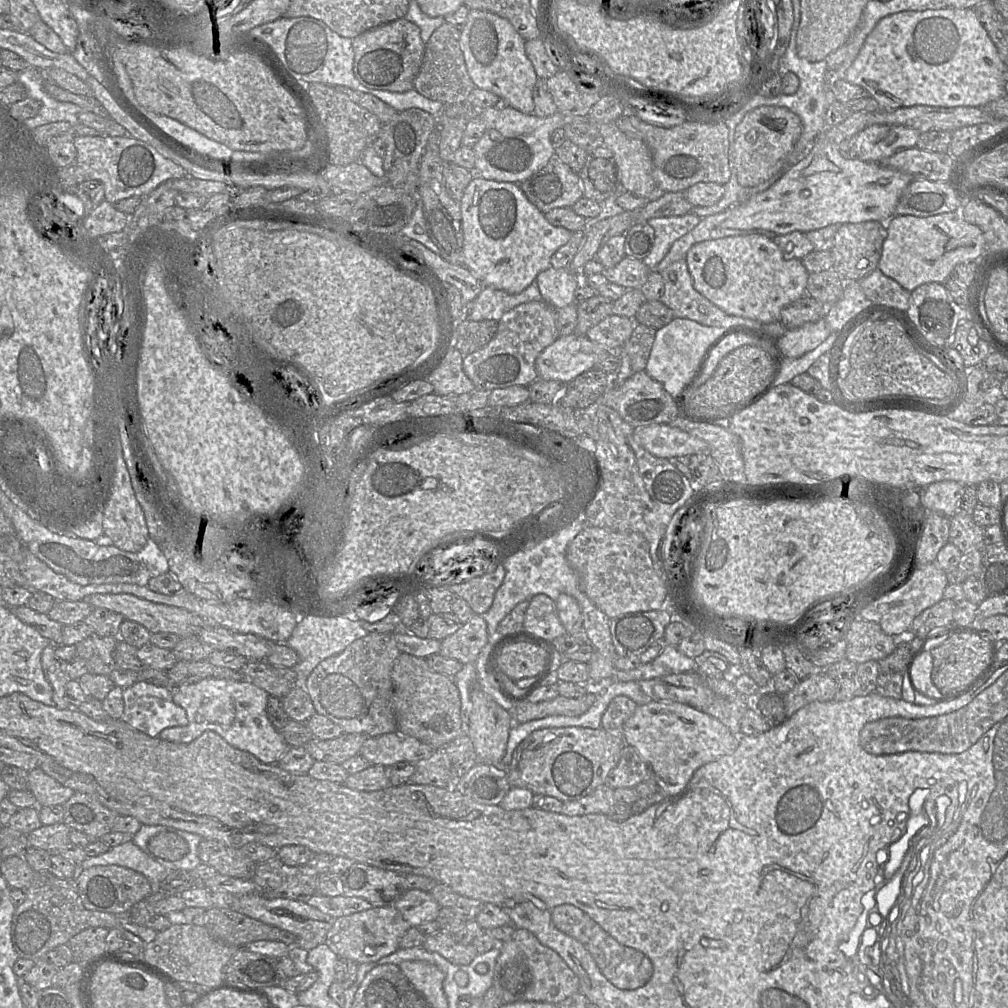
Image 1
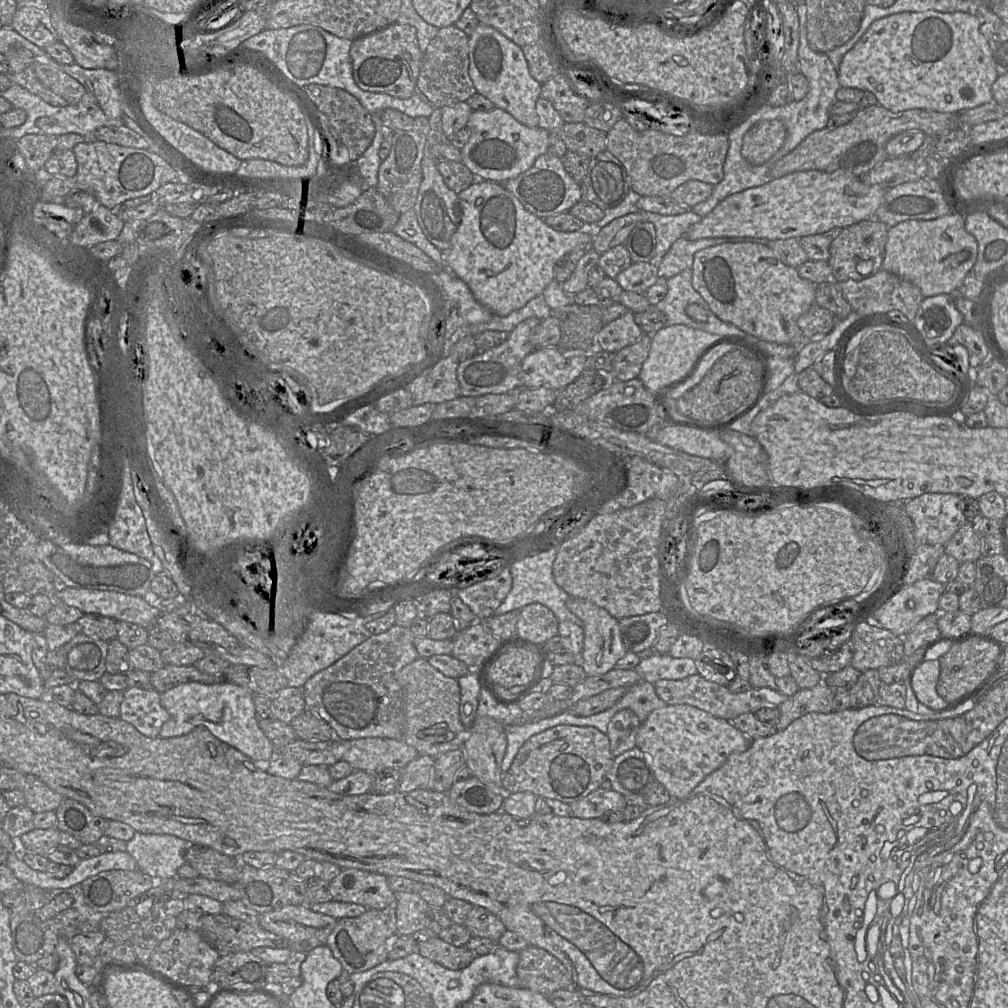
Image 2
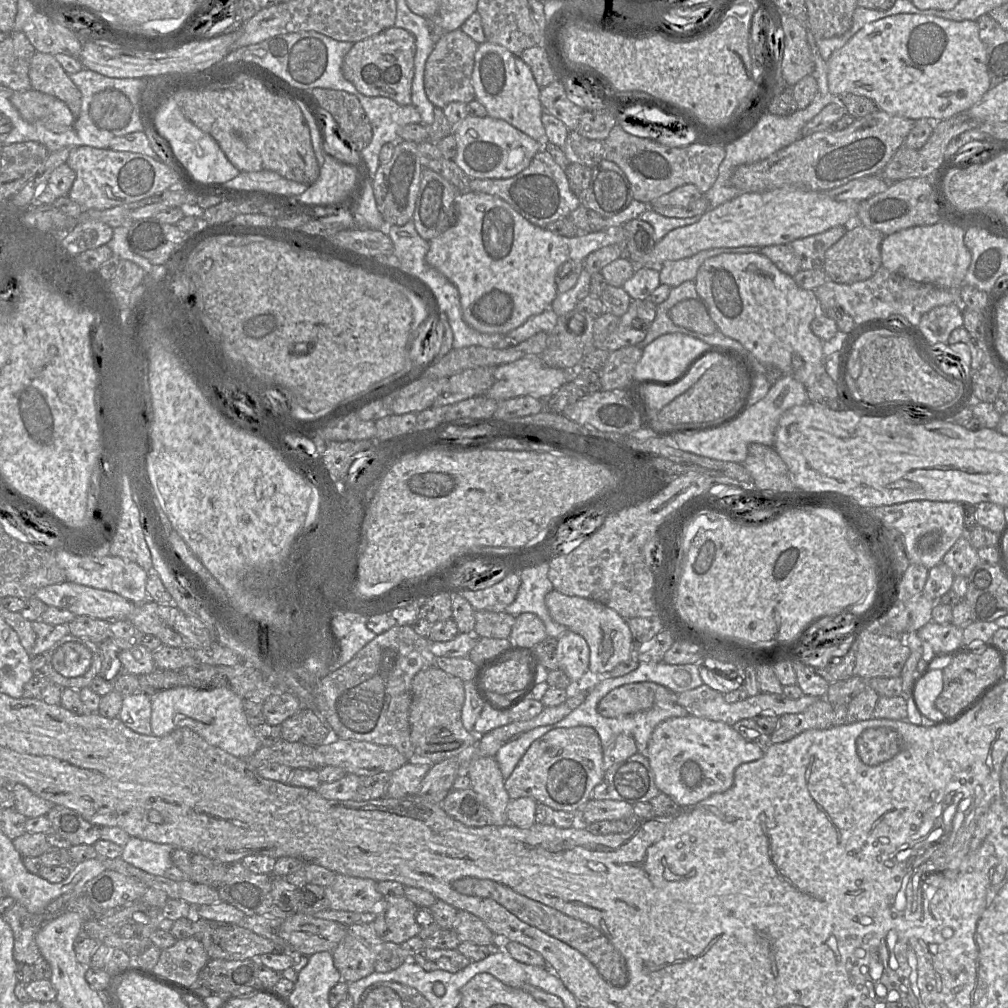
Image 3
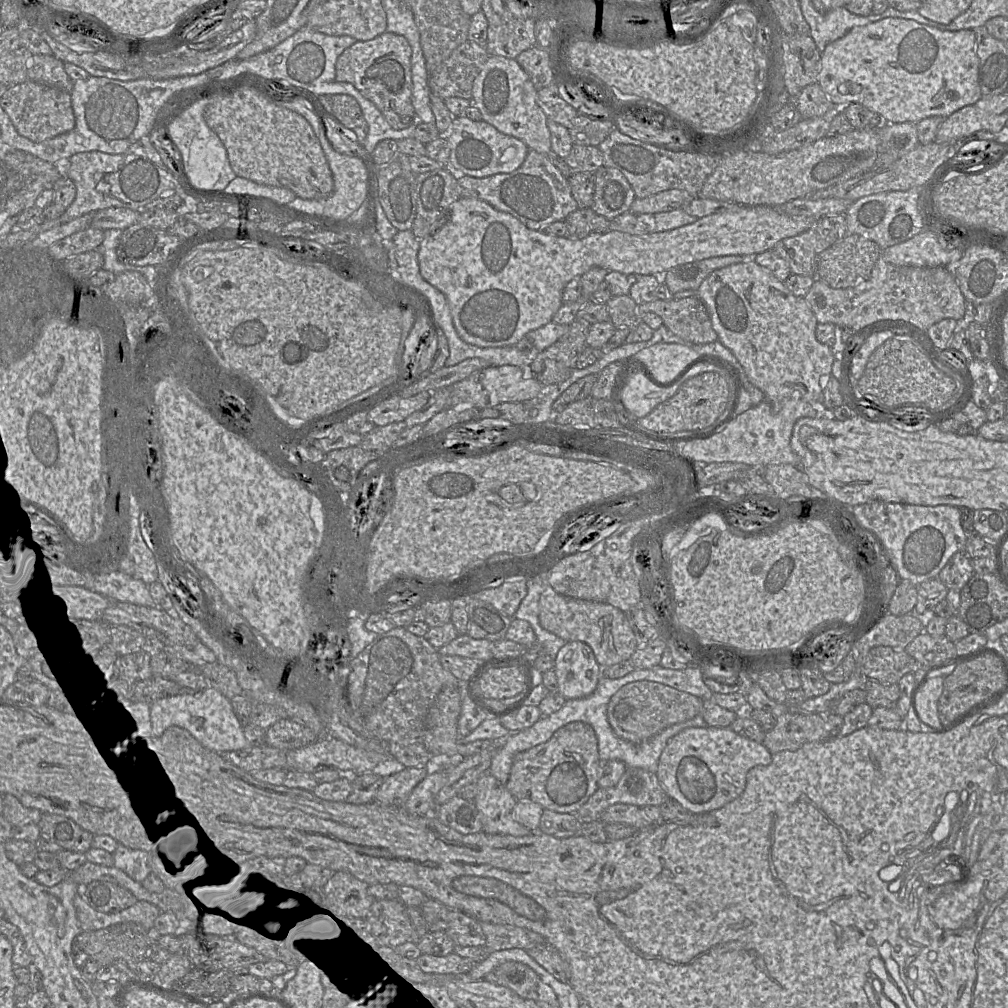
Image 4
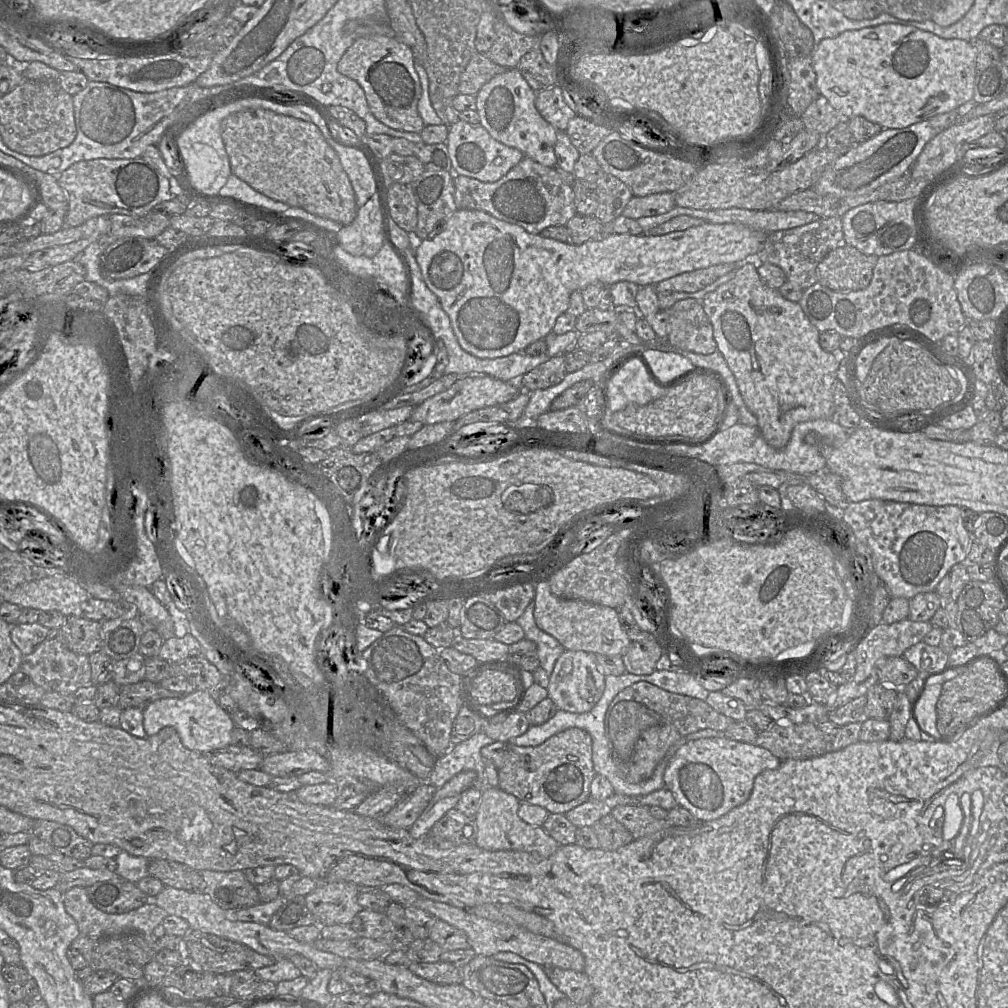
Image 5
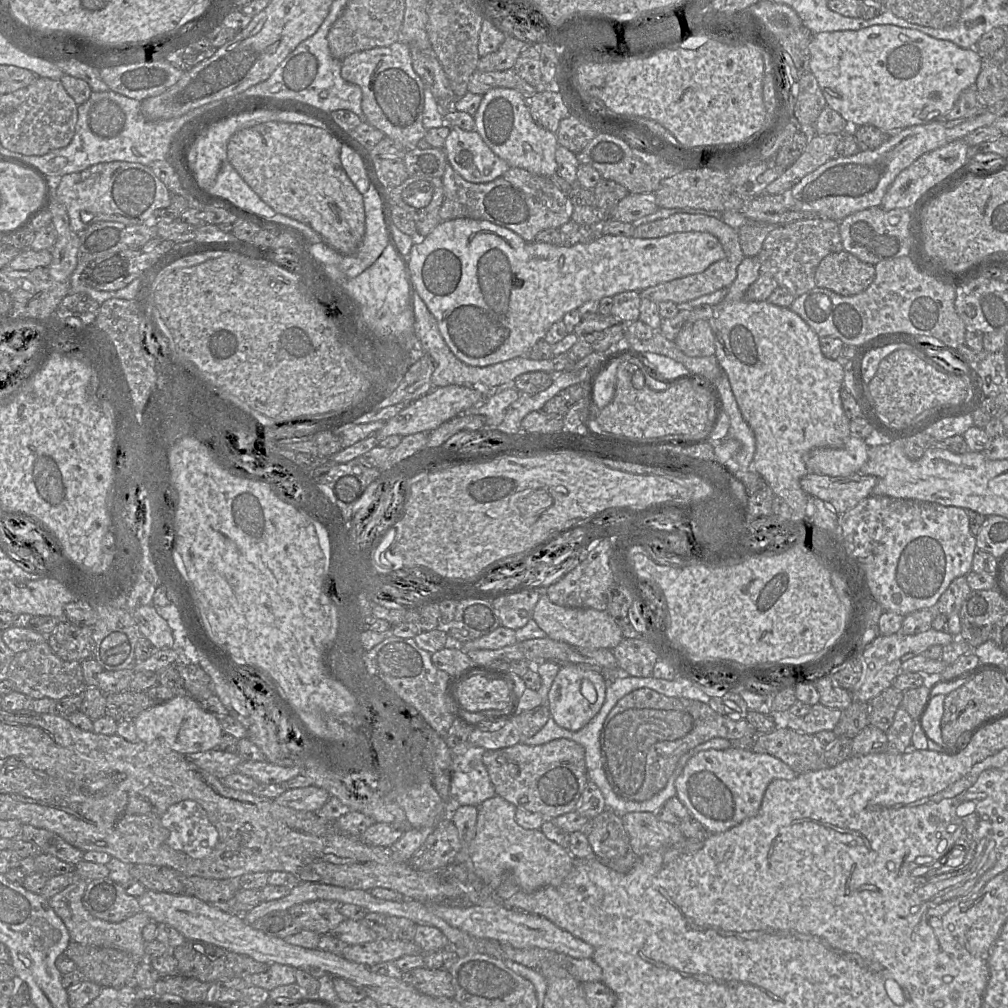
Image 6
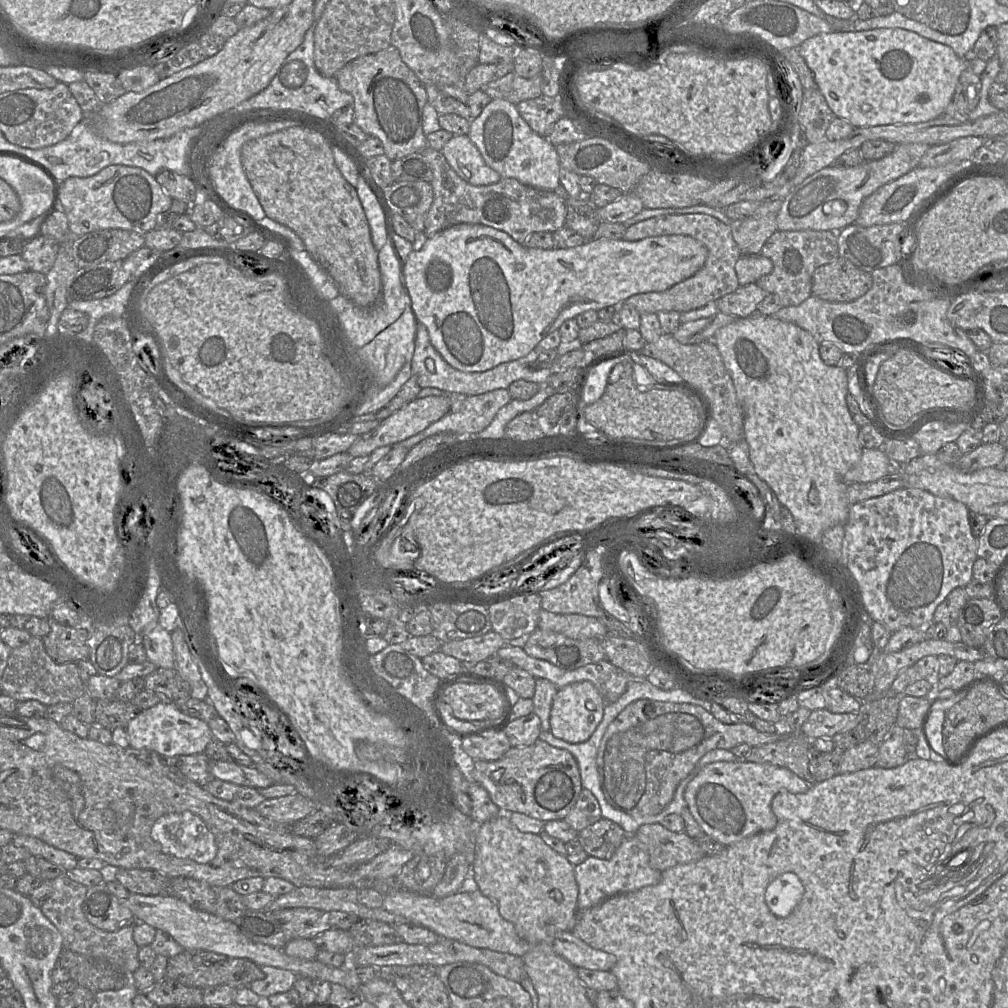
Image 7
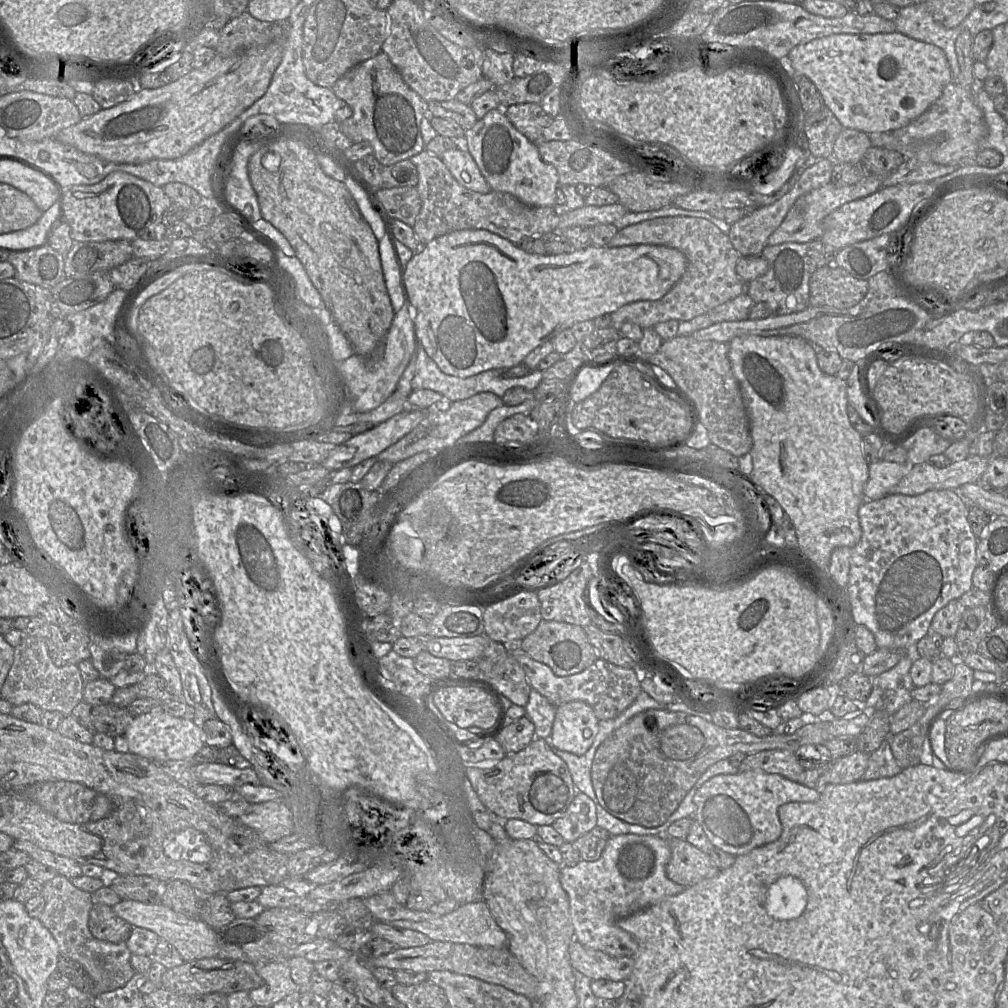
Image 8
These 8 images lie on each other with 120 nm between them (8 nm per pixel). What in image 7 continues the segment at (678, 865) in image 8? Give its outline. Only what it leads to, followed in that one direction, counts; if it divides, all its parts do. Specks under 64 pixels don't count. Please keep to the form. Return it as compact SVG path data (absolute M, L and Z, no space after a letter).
M661 823L644 824L635 836L646 846L650 865L663 872L679 864L700 860L704 855L696 840L684 832L672 832Z

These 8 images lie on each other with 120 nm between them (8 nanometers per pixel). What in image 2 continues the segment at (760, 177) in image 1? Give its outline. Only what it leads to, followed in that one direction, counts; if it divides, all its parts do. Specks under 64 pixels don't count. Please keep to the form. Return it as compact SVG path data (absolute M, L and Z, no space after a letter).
M761 120L745 133L741 155L753 166L763 165L783 146L785 138L781 120Z

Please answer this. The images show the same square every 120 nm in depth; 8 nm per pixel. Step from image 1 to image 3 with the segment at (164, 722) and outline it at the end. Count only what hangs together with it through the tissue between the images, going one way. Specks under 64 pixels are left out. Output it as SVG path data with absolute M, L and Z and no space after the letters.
M136 693L124 697L118 718L133 731L152 735L151 729L152 697Z

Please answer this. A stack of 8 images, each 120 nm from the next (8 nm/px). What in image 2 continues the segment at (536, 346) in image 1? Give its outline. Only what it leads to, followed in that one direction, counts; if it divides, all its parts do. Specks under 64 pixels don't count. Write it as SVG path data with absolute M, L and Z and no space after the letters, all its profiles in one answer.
M537 318L522 321L508 334L508 338L502 344L460 362L457 368L460 396L501 394L523 387L520 386L521 363L534 350L531 334L540 321Z

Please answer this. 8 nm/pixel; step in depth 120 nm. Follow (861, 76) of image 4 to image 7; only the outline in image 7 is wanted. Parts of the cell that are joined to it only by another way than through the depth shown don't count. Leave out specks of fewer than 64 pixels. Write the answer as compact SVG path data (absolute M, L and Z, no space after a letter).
M901 28L821 33L805 40L798 50L829 108L854 127L916 124L938 118L952 101L961 73L970 66L976 75L981 76L987 65L972 55L959 58L949 46Z

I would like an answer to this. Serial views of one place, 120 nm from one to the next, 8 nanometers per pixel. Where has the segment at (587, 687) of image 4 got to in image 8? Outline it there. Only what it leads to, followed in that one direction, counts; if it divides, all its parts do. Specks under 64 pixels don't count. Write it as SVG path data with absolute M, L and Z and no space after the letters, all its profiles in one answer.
M572 701L556 708L551 744L557 749L583 755L591 747L599 729L593 709L582 701Z

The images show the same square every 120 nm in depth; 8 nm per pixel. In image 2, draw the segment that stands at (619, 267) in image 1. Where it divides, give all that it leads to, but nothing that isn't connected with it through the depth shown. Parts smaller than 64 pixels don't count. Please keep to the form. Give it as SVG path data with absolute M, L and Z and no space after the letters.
M655 255L650 262L632 262L615 279L624 291L645 294L647 289L656 283L658 277L658 260Z

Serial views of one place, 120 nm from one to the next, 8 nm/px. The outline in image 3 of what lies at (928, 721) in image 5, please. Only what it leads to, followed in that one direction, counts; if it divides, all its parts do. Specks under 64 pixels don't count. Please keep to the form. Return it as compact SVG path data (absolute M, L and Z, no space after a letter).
M939 668L925 671L915 682L912 689L913 699L926 718L936 723L947 720L936 708L935 701L943 689L943 671Z

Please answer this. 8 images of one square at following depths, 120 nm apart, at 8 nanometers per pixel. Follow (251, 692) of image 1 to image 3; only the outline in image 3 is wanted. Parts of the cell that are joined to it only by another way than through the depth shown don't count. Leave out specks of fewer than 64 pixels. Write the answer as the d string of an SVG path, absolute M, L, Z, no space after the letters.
M182 686L159 692L152 697L152 735L164 736L179 728L189 728L209 744L240 759L248 759L261 744L243 710L244 700L225 687Z

